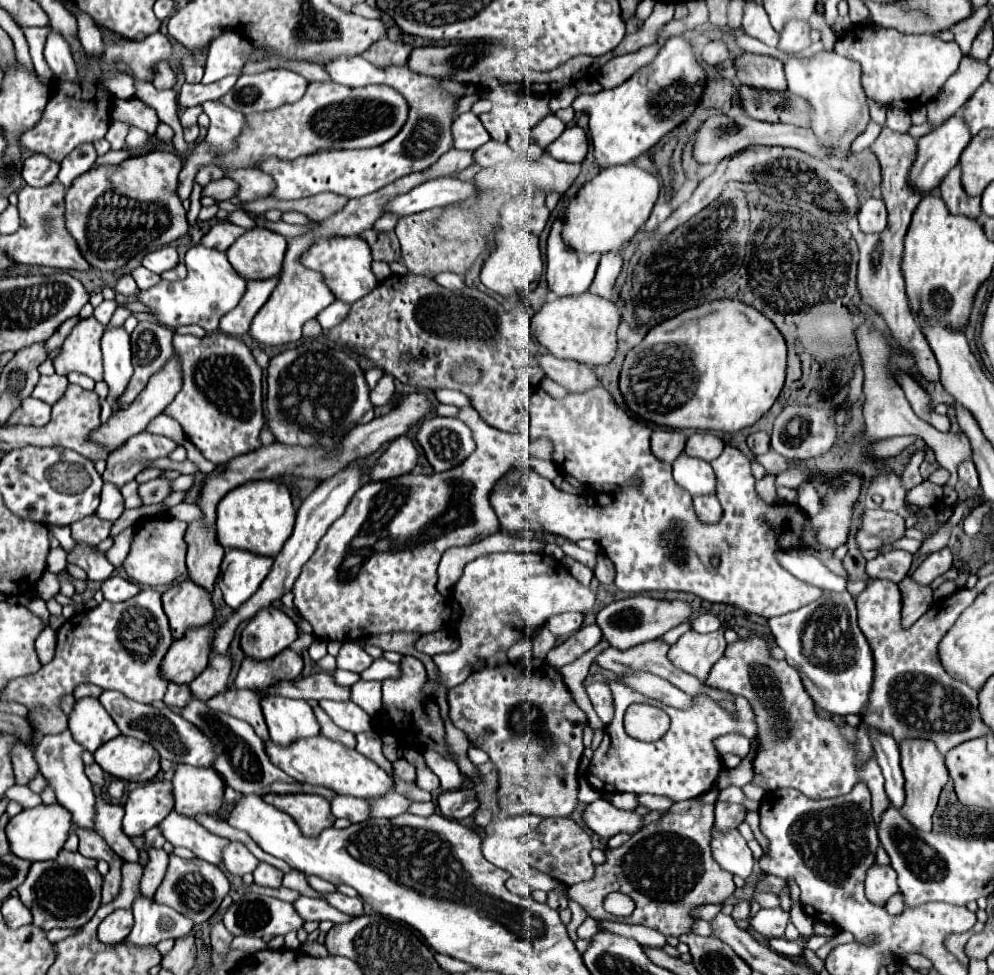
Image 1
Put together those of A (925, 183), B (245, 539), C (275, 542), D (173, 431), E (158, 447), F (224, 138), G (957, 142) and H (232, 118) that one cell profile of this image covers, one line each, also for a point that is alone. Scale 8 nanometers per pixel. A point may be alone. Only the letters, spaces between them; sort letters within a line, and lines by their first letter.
A G
B C
D
E
F H

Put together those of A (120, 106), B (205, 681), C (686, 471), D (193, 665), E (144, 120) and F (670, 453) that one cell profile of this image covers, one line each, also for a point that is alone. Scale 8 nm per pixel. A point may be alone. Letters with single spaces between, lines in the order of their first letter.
A E
B
C
D
F

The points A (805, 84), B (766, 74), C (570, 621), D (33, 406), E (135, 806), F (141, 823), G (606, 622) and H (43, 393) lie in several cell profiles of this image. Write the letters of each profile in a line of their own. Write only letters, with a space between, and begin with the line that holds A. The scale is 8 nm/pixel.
A
B
C
D
E F
G
H

